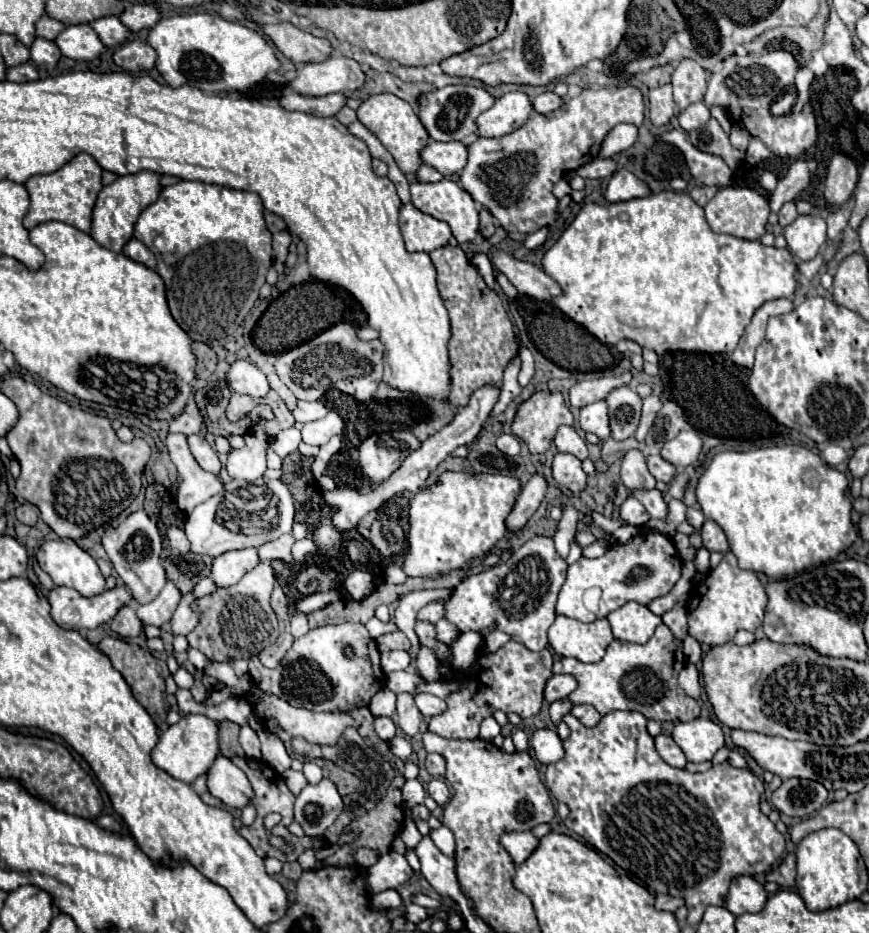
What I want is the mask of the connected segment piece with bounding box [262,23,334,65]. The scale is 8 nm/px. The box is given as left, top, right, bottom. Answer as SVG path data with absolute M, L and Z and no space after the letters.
M280 23L280 25L262 25L264 33L274 41L274 45L294 63L322 63L332 57L332 45L328 39L314 37L312 33L306 33L292 23Z

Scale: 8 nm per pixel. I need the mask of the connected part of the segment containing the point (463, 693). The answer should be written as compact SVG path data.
M508 641L494 653L478 655L468 671L456 673L456 679L462 683L462 689L452 691L446 697L448 709L442 715L436 715L428 723L428 731L446 737L446 739L478 739L480 723L486 717L492 717L494 711L518 713L522 719L534 717L544 701L546 681L552 673L552 653L542 649L538 653L526 649L518 641Z

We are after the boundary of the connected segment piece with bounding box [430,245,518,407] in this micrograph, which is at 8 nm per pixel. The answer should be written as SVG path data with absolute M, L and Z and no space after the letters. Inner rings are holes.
M446 245L430 253L430 259L438 271L438 291L444 307L450 315L452 337L448 341L448 361L450 361L450 393L448 401L456 407L464 407L470 393L486 383L502 383L502 371L514 355L518 355L518 345L514 337L514 327L504 311L496 291L488 289L482 275L468 261L466 253L456 245Z

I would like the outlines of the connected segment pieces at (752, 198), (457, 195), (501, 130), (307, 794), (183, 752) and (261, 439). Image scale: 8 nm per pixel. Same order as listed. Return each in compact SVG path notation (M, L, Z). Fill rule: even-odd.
M726 187L714 195L714 199L704 207L706 221L716 233L728 233L740 239L760 239L766 233L768 223L768 201L748 187Z
M442 179L438 183L414 183L410 185L410 193L412 193L412 203L422 211L422 213L428 213L440 221L446 221L452 229L452 235L456 237L456 241L462 245L462 243L468 243L468 241L474 241L474 237L478 235L478 227L480 227L480 221L478 221L478 209L476 209L476 203L474 199L470 197L470 193L466 193L458 183L454 181L448 181L448 179Z
M510 91L502 95L486 113L478 117L478 129L482 137L502 137L520 129L534 113L532 99L522 91Z
M324 777L320 783L316 785L306 785L300 795L296 797L296 805L294 805L294 817L296 821L302 825L304 833L310 837L318 837L324 833L324 829L328 829L336 817L342 813L344 803L342 803L342 795L338 793L338 787ZM308 803L316 803L322 809L322 819L318 823L308 823L304 817L304 807Z
M184 715L176 725L170 725L160 735L158 745L152 751L152 759L160 769L170 773L172 777L184 783L192 783L198 775L206 773L218 757L218 731L218 721L206 715Z
M264 421L254 423L248 433L244 435L246 445L238 451L228 453L226 469L232 479L244 479L244 481L256 481L264 477L266 471L266 445L268 435L262 431Z

